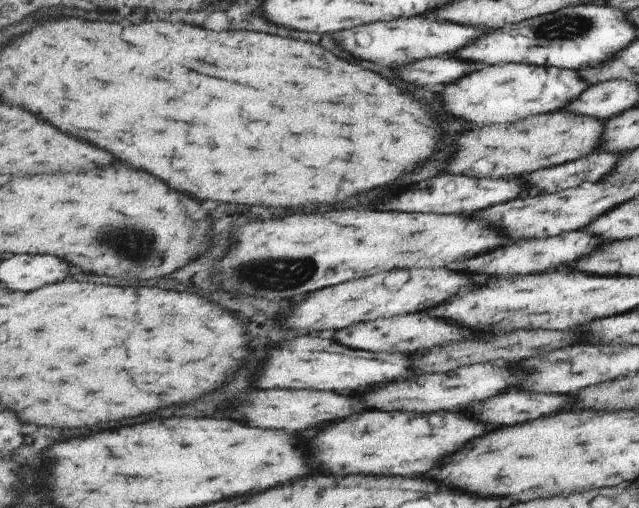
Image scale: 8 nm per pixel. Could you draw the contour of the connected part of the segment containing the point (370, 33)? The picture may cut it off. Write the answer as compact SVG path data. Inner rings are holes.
M401 18L393 22L375 22L375 24L363 24L361 28L351 28L343 30L337 36L337 44L343 46L343 50L353 52L355 58L367 60L367 62L379 62L385 66L403 66L407 62L431 58L431 56L453 56L460 48L467 46L469 43L475 43L485 29L473 27L471 25L453 24L447 21L438 21L433 18Z

